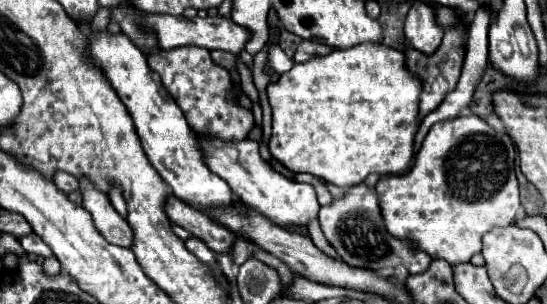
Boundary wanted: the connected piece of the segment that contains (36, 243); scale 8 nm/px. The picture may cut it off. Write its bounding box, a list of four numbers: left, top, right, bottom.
[20,233,54,257]

